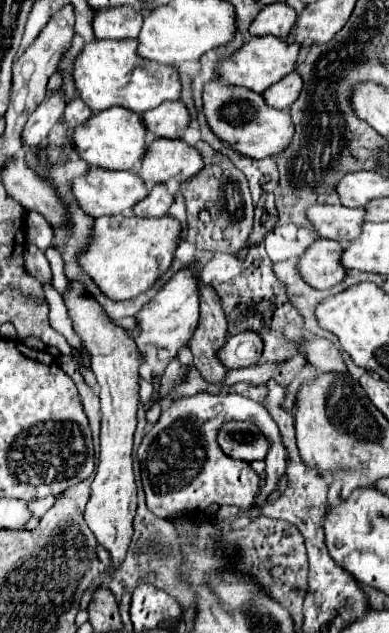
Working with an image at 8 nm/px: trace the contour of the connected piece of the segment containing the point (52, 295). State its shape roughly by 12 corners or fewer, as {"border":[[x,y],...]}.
{"border":[[51,281],[43,283],[51,327],[81,351],[87,365],[87,351],[71,327],[61,293]]}

